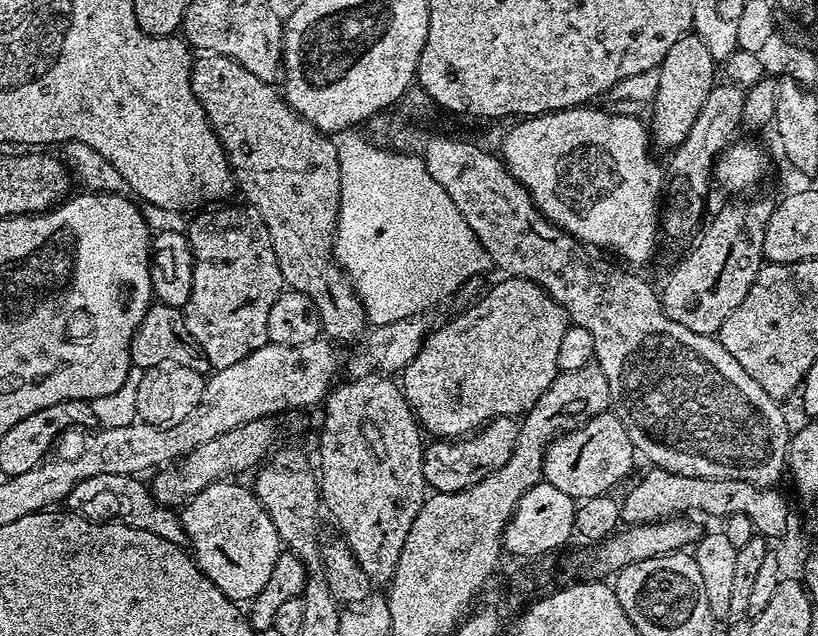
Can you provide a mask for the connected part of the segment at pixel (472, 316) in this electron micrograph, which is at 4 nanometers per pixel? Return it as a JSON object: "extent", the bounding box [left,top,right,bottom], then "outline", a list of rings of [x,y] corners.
{"extent":[402,276,570,438],"outline":[[[517,276],[500,278],[500,281],[477,304],[469,306],[468,312],[458,313],[453,320],[446,321],[437,332],[436,329],[429,331],[424,338],[423,346],[420,347],[420,353],[404,367],[402,391],[408,399],[408,406],[412,409],[421,429],[427,435],[429,432],[429,437],[432,438],[463,438],[475,432],[477,428],[484,427],[488,421],[494,418],[502,418],[503,416],[523,417],[524,413],[532,409],[534,402],[538,402],[538,398],[542,398],[542,394],[548,389],[550,382],[554,382],[558,371],[558,345],[562,343],[562,334],[566,334],[569,326],[570,321],[565,316],[564,309],[560,307],[558,302],[554,302],[554,298],[550,298],[547,292],[543,292],[537,284]]]}

